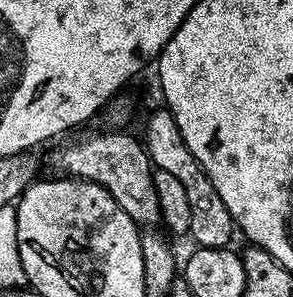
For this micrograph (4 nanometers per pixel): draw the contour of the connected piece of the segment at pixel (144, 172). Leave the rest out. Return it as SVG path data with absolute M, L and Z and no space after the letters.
M115 128L111 134L91 134L88 138L79 138L72 146L63 146L51 158L51 166L56 175L69 178L80 178L83 182L92 182L109 192L113 200L123 209L127 215L135 221L140 228L155 228L160 225L159 204L157 202L157 188L153 184L153 167L151 157L147 155L147 147L139 142L131 134L123 134L122 129Z

